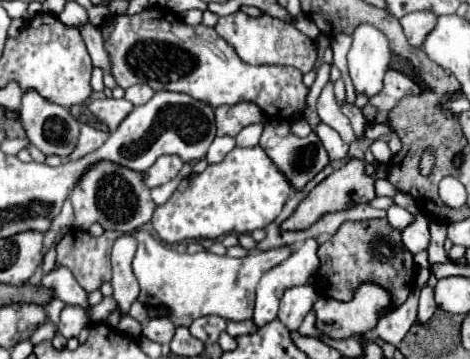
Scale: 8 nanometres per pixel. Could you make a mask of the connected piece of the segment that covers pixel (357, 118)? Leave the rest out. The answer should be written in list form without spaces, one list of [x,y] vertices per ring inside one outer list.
[[[343,103],[343,105],[341,105],[341,113],[349,117],[349,121],[351,121],[353,129],[355,129],[357,139],[361,139],[361,137],[363,137],[363,133],[365,133],[365,127],[367,127],[367,119],[363,117],[361,109],[359,109],[359,107],[355,107],[355,105]]]

